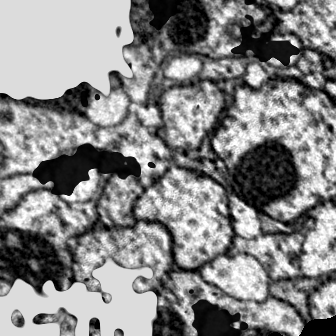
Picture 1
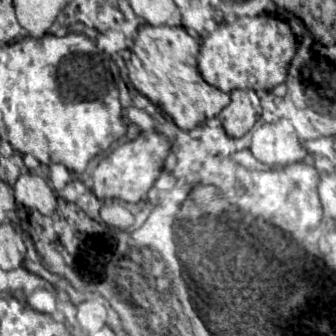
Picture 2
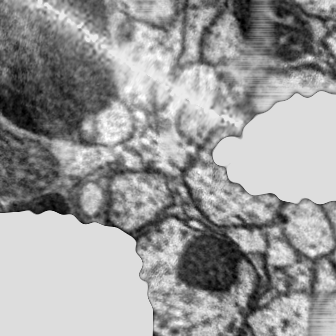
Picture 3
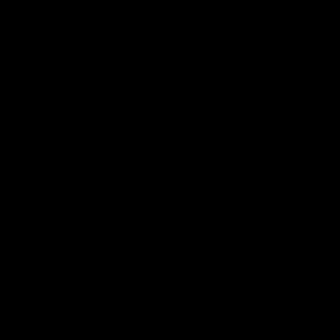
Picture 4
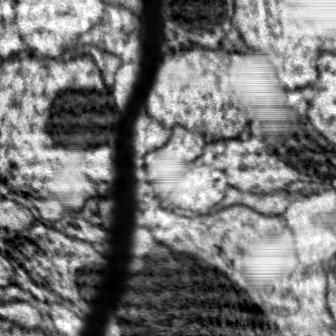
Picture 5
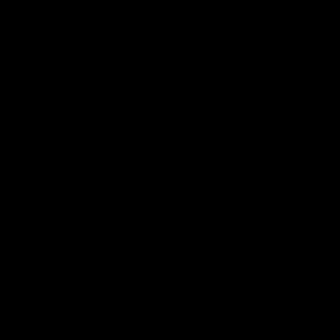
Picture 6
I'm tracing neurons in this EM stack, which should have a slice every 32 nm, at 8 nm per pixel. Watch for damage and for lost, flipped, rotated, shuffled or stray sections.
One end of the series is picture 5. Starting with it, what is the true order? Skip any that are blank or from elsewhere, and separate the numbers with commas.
5, 1, 3, 2

